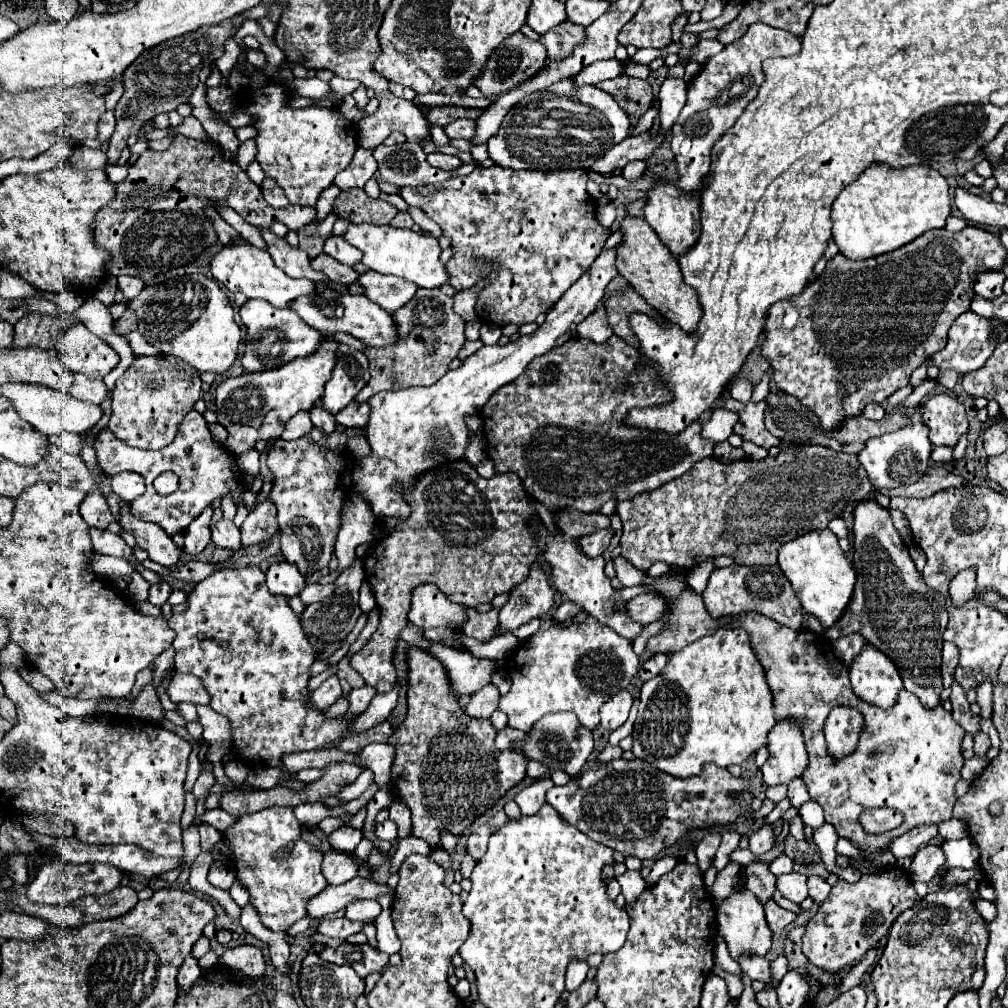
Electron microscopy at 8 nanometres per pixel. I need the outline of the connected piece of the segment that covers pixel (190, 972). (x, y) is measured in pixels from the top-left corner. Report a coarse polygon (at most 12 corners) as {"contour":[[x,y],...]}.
{"contour":[[189,954],[179,966],[177,984],[181,992],[189,992],[201,976],[197,958]]}

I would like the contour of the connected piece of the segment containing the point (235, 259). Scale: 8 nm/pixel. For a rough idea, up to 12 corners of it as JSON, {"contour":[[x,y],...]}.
{"contour":[[231,240],[209,264],[231,292],[287,308],[313,294],[289,278],[269,252]]}

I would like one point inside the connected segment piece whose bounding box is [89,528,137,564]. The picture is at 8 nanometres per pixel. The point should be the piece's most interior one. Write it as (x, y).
(105, 542)

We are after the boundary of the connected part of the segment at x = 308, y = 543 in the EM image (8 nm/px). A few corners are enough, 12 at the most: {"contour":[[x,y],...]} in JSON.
{"contour":[[365,428],[267,454],[283,556],[325,568],[353,488],[347,450]]}

